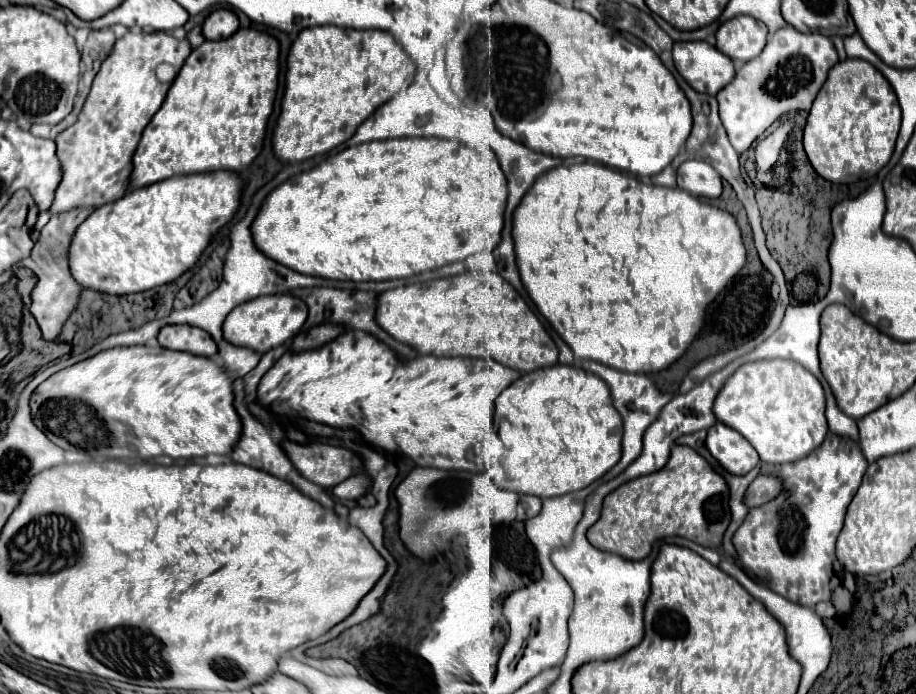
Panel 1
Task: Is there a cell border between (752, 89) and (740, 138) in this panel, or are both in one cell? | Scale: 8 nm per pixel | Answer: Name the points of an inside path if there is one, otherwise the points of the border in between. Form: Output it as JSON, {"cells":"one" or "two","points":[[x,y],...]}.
{"cells":"one","points":[[759,117]]}

